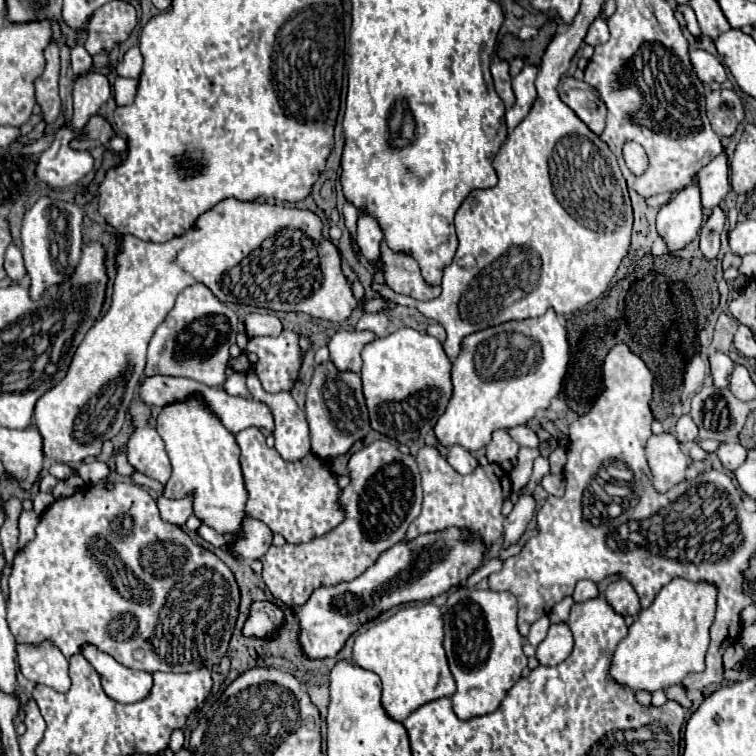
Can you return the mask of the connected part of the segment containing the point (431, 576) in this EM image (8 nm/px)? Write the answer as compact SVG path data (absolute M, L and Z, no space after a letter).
M448 528L448 530L442 530L442 532L424 534L424 536L418 536L412 542L398 542L396 546L386 550L378 558L378 562L372 564L366 572L362 572L358 578L354 578L350 582L340 582L340 584L334 584L334 586L318 588L316 592L312 592L312 596L308 598L306 604L302 604L300 608L294 608L294 616L298 618L298 644L302 648L304 658L316 660L316 658L336 656L342 650L342 646L346 644L348 636L354 634L368 620L374 620L380 612L390 610L390 608L400 606L400 604L408 604L408 602L430 600L434 596L440 596L440 594L448 592L452 586L464 584L466 578L474 570L480 568L482 560L484 560L484 544L480 544L480 542L468 544L462 538L462 532L458 528Z

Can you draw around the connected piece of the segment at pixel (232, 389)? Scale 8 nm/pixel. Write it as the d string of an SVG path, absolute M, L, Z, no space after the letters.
M236 372L232 374L226 384L224 390L232 396L240 396L240 398L250 398L250 392L246 388L246 372Z

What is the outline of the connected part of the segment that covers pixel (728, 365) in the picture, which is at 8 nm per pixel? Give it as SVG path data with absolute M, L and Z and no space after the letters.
M712 352L710 354L710 368L712 368L714 386L726 388L728 386L728 376L732 374L732 368L734 368L734 362L724 352Z

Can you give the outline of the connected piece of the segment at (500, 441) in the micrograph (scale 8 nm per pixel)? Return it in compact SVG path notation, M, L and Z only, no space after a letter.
M496 430L492 434L492 442L486 446L488 462L502 464L504 460L512 460L518 454L518 444L508 436L506 430Z

